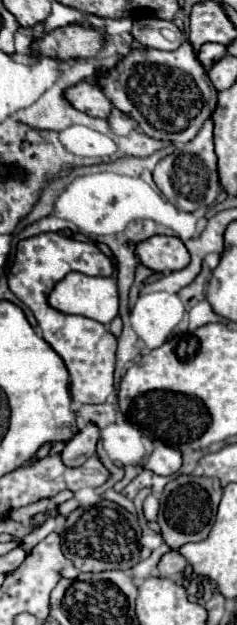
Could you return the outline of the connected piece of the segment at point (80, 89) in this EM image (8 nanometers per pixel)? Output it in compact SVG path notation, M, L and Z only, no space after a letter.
M79 82L67 90L67 100L81 112L95 116L95 118L109 118L113 104L103 94L99 86L93 86L89 82Z

